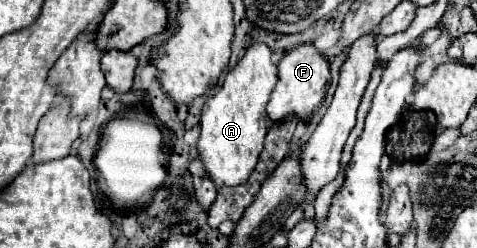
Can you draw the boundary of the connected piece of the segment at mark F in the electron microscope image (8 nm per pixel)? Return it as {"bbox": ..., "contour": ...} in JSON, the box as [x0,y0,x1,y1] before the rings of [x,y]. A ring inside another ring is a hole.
{"bbox":[265,43,331,123],"contour":[[[309,43],[295,47],[279,63],[279,81],[275,89],[271,91],[271,99],[265,109],[269,121],[283,123],[289,117],[307,121],[313,115],[313,111],[323,103],[325,93],[329,89],[329,81],[331,81],[331,73],[329,73],[329,63],[325,61],[325,57]]]}

